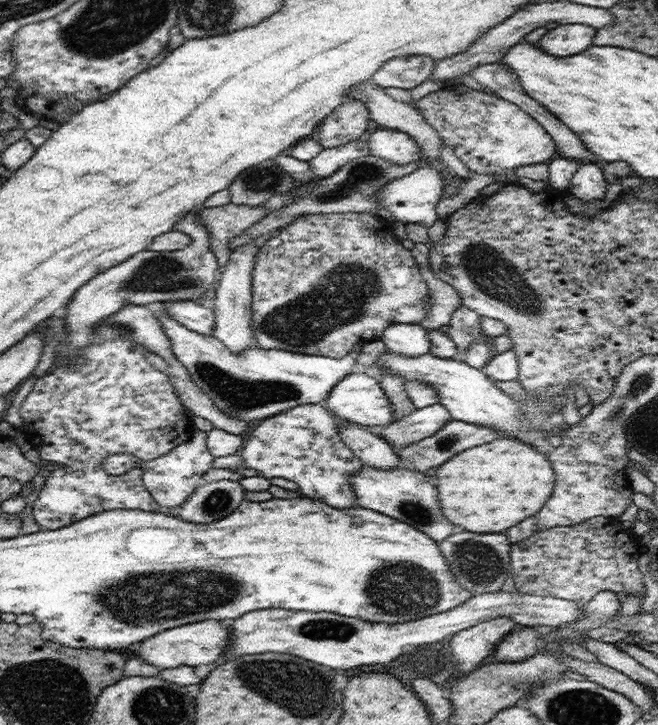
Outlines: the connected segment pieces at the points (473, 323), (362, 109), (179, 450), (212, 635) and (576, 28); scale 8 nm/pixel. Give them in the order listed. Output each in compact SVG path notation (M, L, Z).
M460 306L450 319L448 334L457 347L457 357L462 358L468 348L480 341L490 342L482 334L480 315L468 307Z
M350 98L328 114L318 126L319 145L323 149L344 146L374 127L365 102Z
M194 429L191 439L180 446L176 446L158 458L144 461L143 483L152 498L167 511L170 508L184 504L197 487L203 483L204 474L213 467L215 456L207 447L207 433Z
M203 620L170 628L144 639L140 642L137 656L142 657L150 665L159 666L161 669L182 665L196 667L201 664L212 664L212 662L218 662L218 658L224 654L231 634L233 634L232 629L224 626L222 621Z
M562 24L548 27L540 39L540 48L554 56L572 56L593 44L596 29L586 24Z

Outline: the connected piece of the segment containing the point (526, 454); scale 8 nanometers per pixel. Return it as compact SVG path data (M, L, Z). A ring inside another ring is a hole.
M498 438L484 446L464 450L438 468L438 492L440 492L438 496L440 496L444 516L452 524L458 524L462 528L468 528L470 532L480 532L480 534L482 532L504 532L506 528L522 522L524 518L534 516L546 504L552 490L554 490L554 470L546 454L538 452L536 448L520 440Z

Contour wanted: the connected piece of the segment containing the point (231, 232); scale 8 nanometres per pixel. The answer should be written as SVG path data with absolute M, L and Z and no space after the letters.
M232 202L224 206L198 208L201 221L205 224L207 231L210 233L209 247L216 255L219 266L226 266L232 250L229 249L229 239L234 236L240 236L247 228L254 226L262 217L265 217L270 210L261 205L237 205Z

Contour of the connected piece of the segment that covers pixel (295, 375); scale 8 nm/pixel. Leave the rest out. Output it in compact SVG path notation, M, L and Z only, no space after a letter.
M164 308L156 314L156 318L168 336L172 354L185 366L196 386L216 403L216 407L224 410L224 415L250 425L302 404L316 404L326 400L334 386L352 372L352 366L362 350L362 346L357 345L342 358L258 347L248 348L242 354L232 354L218 338L182 326Z

